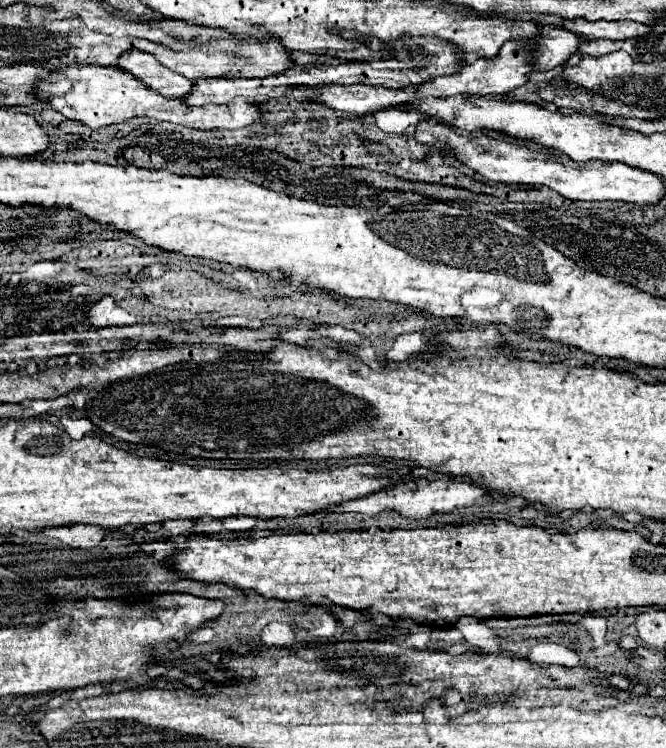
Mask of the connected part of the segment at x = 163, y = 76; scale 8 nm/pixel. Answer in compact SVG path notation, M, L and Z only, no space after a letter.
M127 50L119 58L119 68L137 76L149 88L155 88L167 98L183 98L193 90L193 82L163 66L155 56L141 50Z

